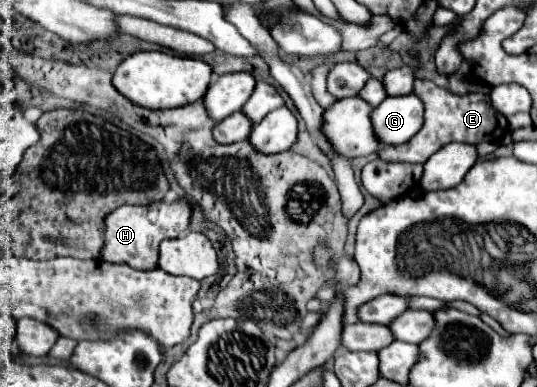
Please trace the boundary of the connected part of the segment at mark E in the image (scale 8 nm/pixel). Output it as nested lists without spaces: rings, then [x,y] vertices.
[[[416,79],[414,81],[414,93],[424,103],[424,125],[422,129],[404,145],[400,147],[384,147],[378,151],[378,155],[386,161],[408,161],[408,163],[426,163],[426,159],[438,151],[438,147],[446,143],[482,143],[492,141],[494,131],[506,131],[508,121],[506,117],[498,115],[498,111],[492,109],[488,93],[468,93],[468,95],[456,95],[448,89],[442,89],[434,85],[428,79]]]

